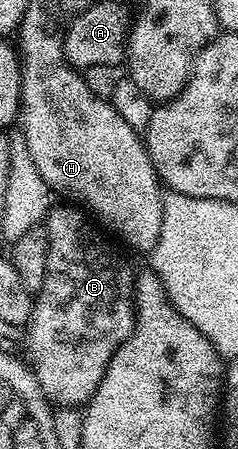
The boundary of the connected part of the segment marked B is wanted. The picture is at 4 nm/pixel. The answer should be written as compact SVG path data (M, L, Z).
M74 205L62 206L66 207L51 206L44 220L48 233L48 273L44 273L44 285L36 293L34 312L30 314L30 322L24 328L25 358L42 386L43 395L51 404L81 408L96 393L116 349L132 333L136 314L136 271L126 264L125 257L105 239L107 236L91 222L85 210Z

